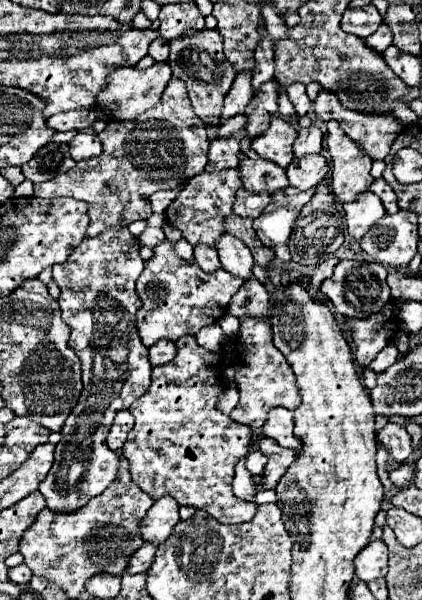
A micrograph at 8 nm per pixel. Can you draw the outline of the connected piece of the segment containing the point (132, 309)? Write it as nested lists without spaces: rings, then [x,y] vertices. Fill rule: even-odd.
[[[111,226],[109,230],[101,232],[97,238],[83,238],[81,244],[69,254],[63,264],[53,266],[53,280],[59,284],[59,306],[65,324],[71,328],[69,346],[81,360],[83,370],[83,390],[75,410],[69,414],[61,434],[61,442],[55,446],[55,462],[49,470],[47,478],[39,484],[39,492],[47,500],[47,508],[55,512],[75,512],[89,502],[89,498],[101,494],[117,476],[117,454],[109,450],[105,438],[109,434],[109,426],[119,410],[129,408],[147,388],[151,382],[151,366],[149,366],[149,352],[143,346],[137,334],[135,314],[141,308],[141,298],[137,298],[135,282],[141,274],[145,262],[139,256],[141,244],[137,236],[129,232],[129,226]],[[73,466],[81,466],[79,478],[69,478]]]

